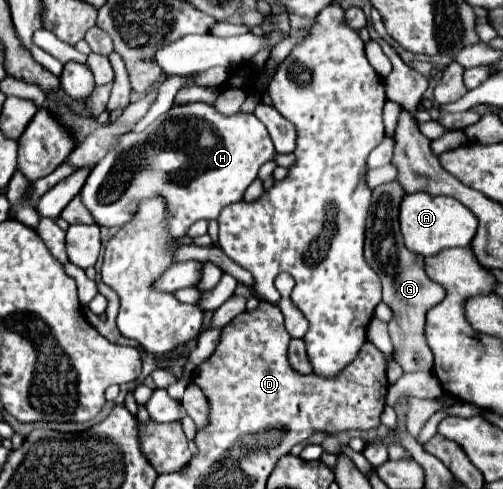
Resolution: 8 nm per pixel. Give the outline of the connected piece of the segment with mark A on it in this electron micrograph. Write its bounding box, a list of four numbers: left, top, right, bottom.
[400,192,478,256]

